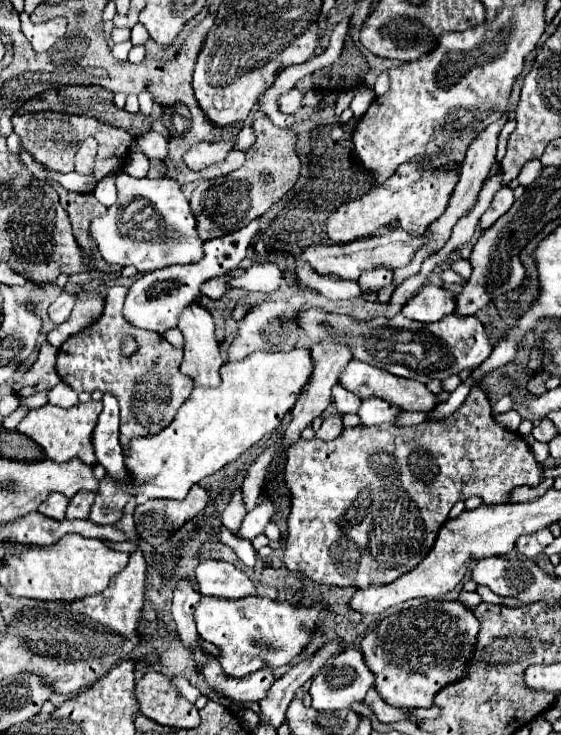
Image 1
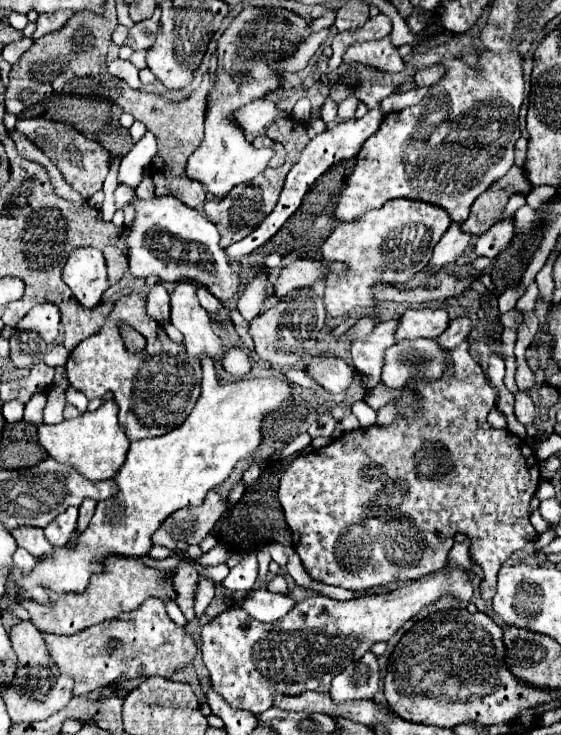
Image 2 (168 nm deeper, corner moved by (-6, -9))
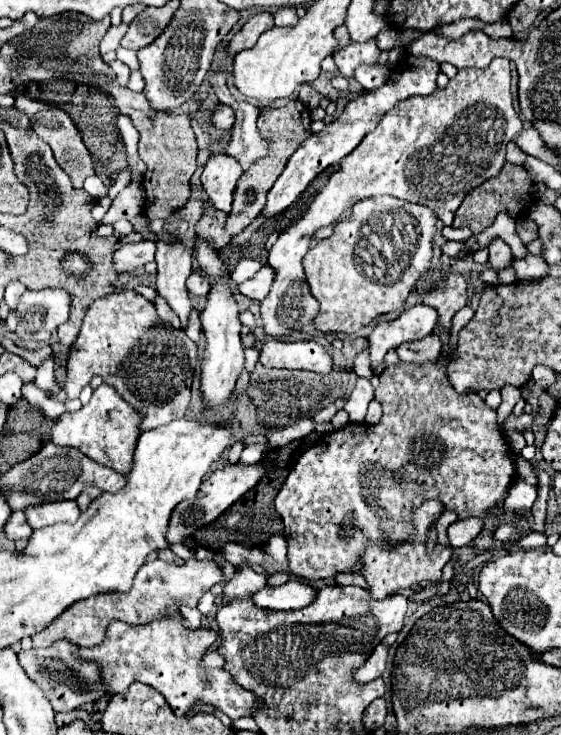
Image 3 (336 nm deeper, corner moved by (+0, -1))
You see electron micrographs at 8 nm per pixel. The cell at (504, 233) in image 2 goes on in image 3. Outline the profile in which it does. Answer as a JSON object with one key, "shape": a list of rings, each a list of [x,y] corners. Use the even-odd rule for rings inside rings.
{"shape":[[[496,238],[492,244],[490,244],[490,266],[494,270],[504,270],[512,264],[514,256],[512,256],[512,250],[506,242],[502,242],[500,238]]]}

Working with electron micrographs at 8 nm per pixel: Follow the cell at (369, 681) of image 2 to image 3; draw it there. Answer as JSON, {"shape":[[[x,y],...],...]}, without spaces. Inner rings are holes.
{"shape":[[[382,642],[376,646],[372,656],[366,660],[366,664],[362,668],[358,668],[358,672],[354,672],[354,678],[362,684],[380,678],[384,668],[386,668],[386,656],[388,656],[388,644]]]}

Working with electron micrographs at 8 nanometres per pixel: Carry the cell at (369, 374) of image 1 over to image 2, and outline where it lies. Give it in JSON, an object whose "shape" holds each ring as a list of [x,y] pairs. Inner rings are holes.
{"shape":[[[332,354],[316,356],[308,364],[308,372],[320,386],[330,390],[332,394],[346,392],[354,382],[362,386],[362,398],[368,398],[374,392],[374,388],[368,386],[368,376],[360,374],[356,368],[348,366],[342,358]]]}

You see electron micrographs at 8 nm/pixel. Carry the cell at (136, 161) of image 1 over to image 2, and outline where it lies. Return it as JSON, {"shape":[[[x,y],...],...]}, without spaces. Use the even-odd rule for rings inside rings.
{"shape":[[[146,174],[144,180],[136,186],[136,196],[138,198],[150,198],[154,194],[154,180],[152,174]]]}

